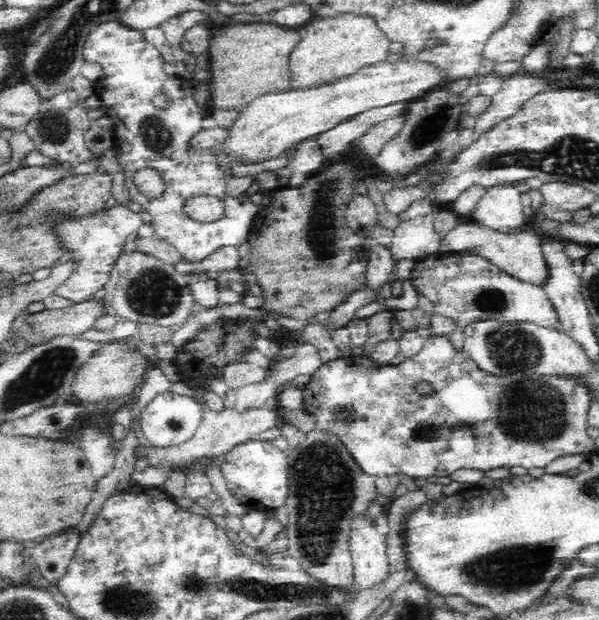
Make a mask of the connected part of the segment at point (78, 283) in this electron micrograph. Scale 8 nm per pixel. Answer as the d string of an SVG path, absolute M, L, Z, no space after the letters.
M119 204L108 209L106 213L96 211L74 216L66 212L48 212L47 219L51 223L52 232L60 244L62 253L70 253L70 262L74 268L66 282L53 291L53 295L74 303L91 300L98 289L106 286L117 260L125 253L128 236L137 233L143 222L139 213Z

